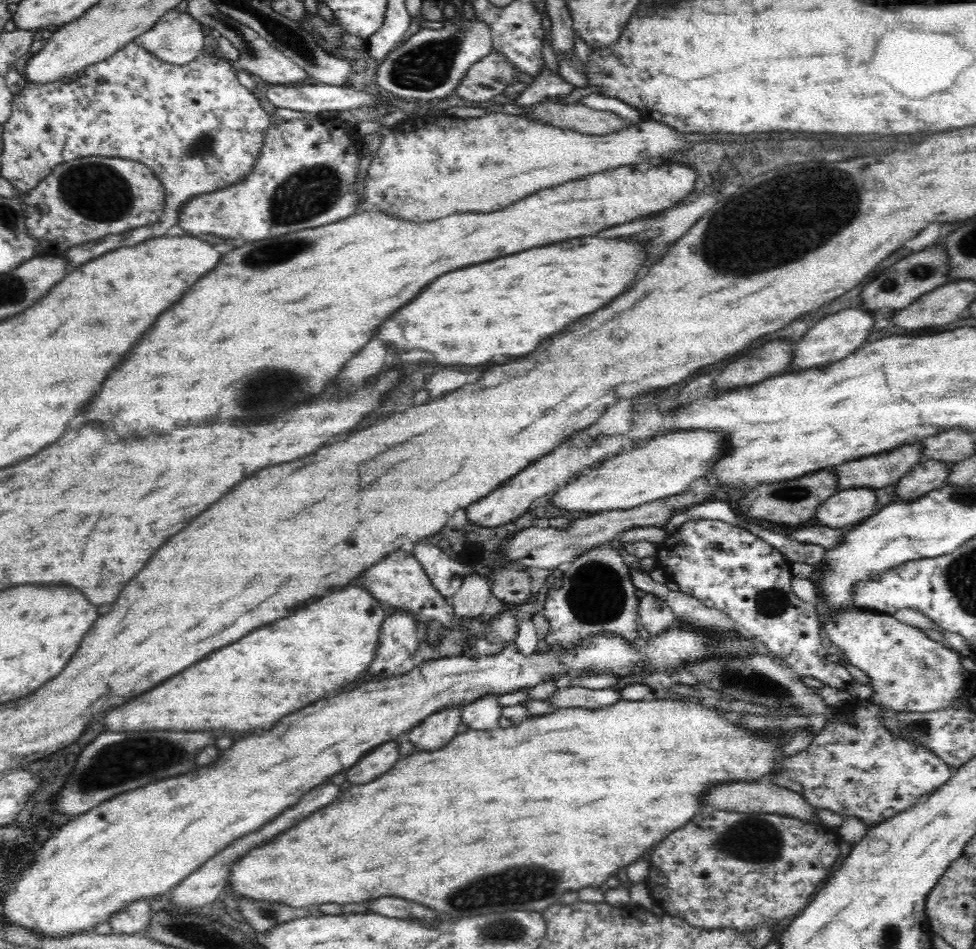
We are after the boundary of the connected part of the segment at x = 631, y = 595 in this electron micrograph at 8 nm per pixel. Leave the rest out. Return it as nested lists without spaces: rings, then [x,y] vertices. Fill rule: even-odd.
[[[609,544],[599,545],[572,563],[567,564],[555,573],[552,583],[546,588],[546,602],[544,604],[544,617],[550,623],[551,629],[545,637],[545,641],[552,649],[571,649],[579,647],[586,637],[592,635],[620,635],[626,641],[634,643],[638,640],[636,629],[640,623],[639,600],[636,597],[636,588],[629,577],[628,566],[623,562],[621,555]]]

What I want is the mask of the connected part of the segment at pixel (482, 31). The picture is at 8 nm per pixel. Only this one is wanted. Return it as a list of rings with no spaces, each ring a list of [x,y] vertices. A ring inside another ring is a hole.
[[[461,16],[448,21],[440,30],[420,29],[386,56],[376,70],[376,84],[399,98],[427,101],[448,97],[470,68],[493,51],[492,40],[488,24]]]

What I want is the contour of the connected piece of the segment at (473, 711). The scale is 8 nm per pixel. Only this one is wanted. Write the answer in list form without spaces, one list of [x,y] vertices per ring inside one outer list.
[[[486,694],[470,704],[466,704],[460,711],[461,722],[472,730],[490,730],[505,724],[501,715],[501,708],[497,703],[498,696]]]

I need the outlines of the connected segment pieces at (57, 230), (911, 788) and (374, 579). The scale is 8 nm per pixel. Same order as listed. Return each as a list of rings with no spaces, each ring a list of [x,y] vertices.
[[[90,156],[56,166],[40,184],[18,199],[30,237],[40,243],[48,242],[45,248],[56,248],[56,256],[62,256],[70,246],[160,220],[166,197],[161,180],[145,164]]]
[[[870,699],[856,701],[856,708],[847,715],[851,723],[827,723],[808,748],[782,759],[782,767],[771,782],[797,792],[812,806],[828,808],[842,817],[856,816],[867,828],[914,806],[940,788],[954,769],[922,743],[906,741],[890,733],[880,721],[882,710],[889,708]]]
[[[398,550],[396,554],[388,554],[388,558],[384,558],[384,562],[380,562],[378,566],[372,566],[372,570],[368,570],[364,576],[364,589],[370,592],[372,596],[382,602],[387,602],[388,604],[394,606],[396,610],[400,611],[410,611],[412,614],[416,615],[416,618],[420,621],[436,621],[441,624],[442,627],[449,629],[451,626],[454,629],[459,627],[459,623],[462,619],[454,615],[454,609],[450,601],[442,597],[442,593],[436,590],[436,587],[432,586],[430,582],[430,577],[425,573],[421,562],[409,552],[404,552],[404,550]]]

